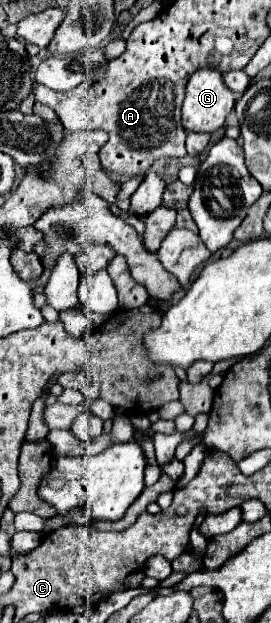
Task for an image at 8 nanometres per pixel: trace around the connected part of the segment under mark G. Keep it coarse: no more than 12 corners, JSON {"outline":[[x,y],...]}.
{"outline":[[197,70],[181,122],[215,132],[235,106],[223,74]]}

